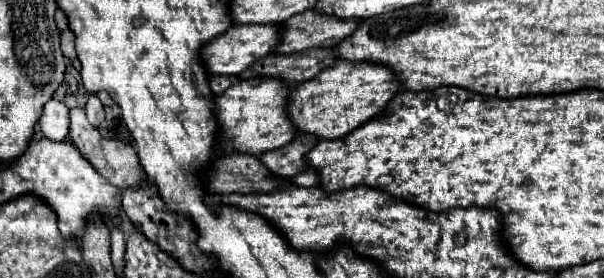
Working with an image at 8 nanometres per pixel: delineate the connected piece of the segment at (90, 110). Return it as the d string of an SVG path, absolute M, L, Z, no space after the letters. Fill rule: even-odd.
M95 95L89 97L89 103L85 105L85 111L87 111L89 121L91 121L95 127L105 119L105 117L103 117L103 105L99 103L99 99L97 99Z

